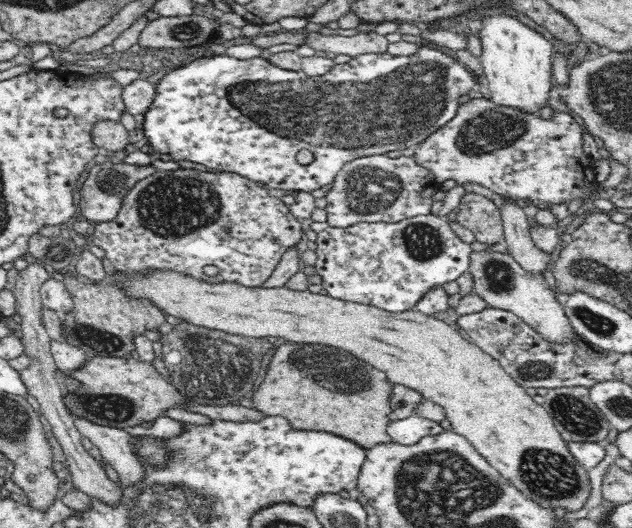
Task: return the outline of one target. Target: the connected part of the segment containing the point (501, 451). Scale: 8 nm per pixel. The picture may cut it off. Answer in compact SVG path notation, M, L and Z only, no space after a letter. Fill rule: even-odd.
M146 272L139 276L123 274L121 277L111 277L109 282L125 288L131 299L149 299L167 315L199 327L252 338L273 335L285 337L293 343L321 343L343 349L381 369L391 385L409 387L418 391L422 397L444 407L444 418L449 421L452 430L459 435L465 435L509 485L513 485L517 491L521 491L521 495L537 505L551 512L555 509L579 512L591 495L588 469L575 463L575 457L569 453L567 442L556 429L548 411L508 375L497 359L464 339L456 328L439 319L416 310L395 314L375 307L341 302L327 295L309 293L306 289L293 291L285 287L249 289L237 284L211 285L175 272Z

